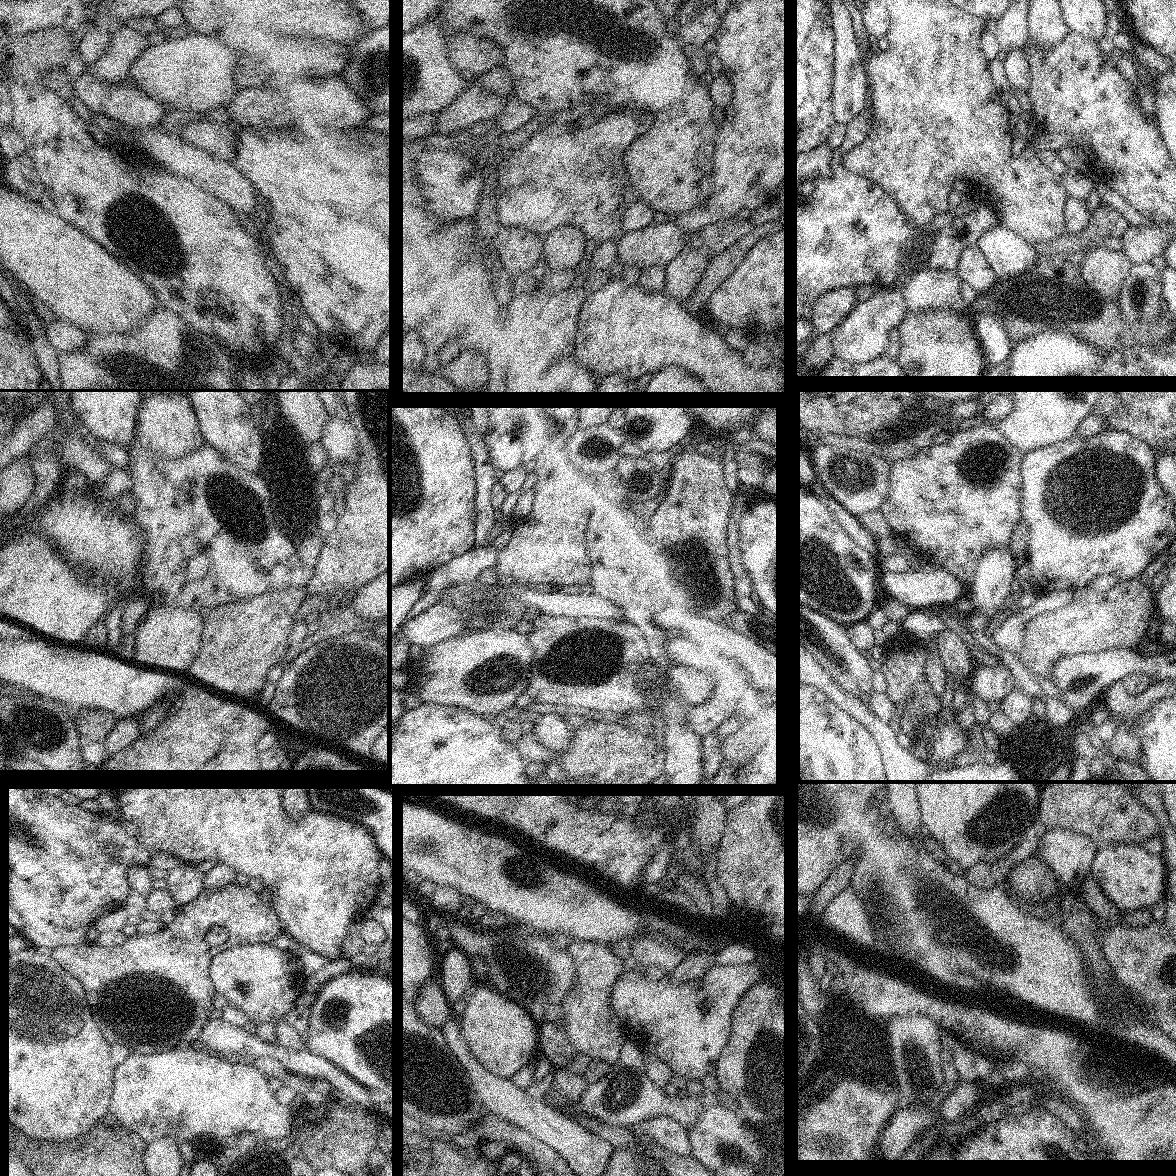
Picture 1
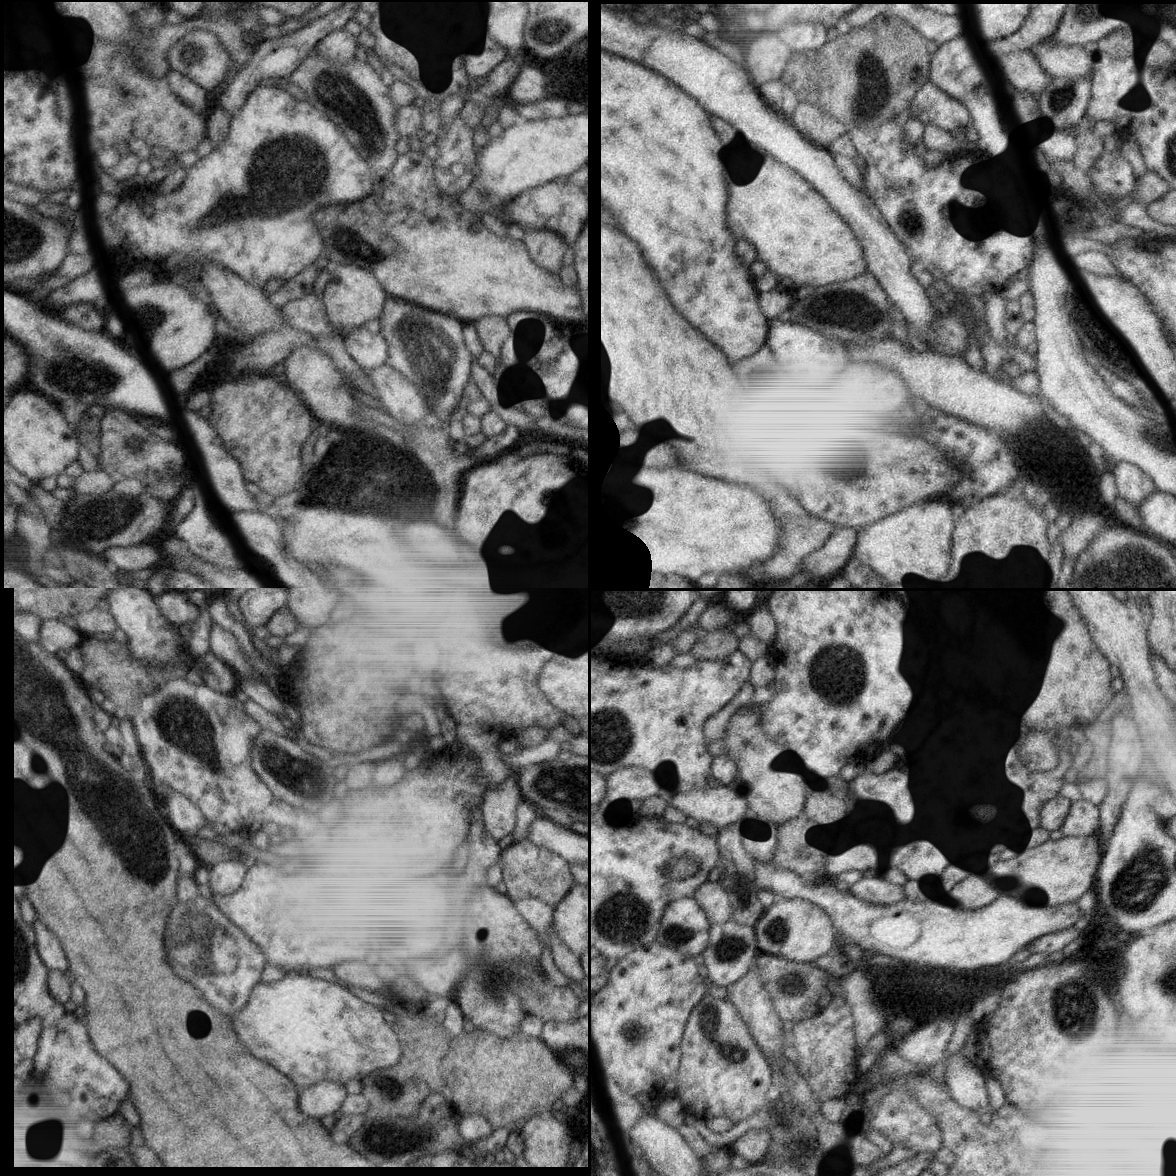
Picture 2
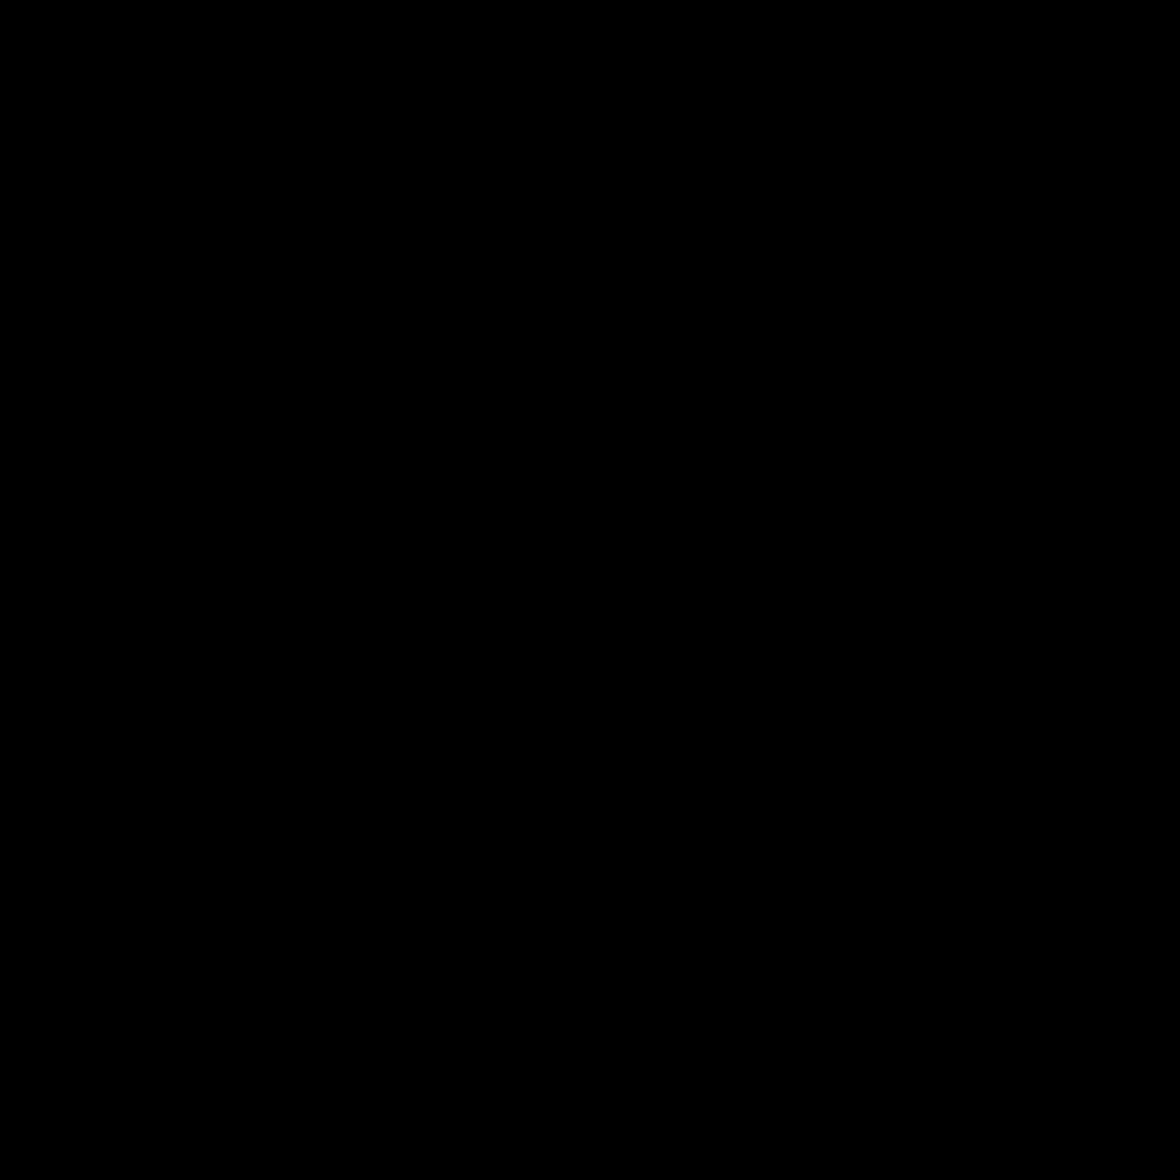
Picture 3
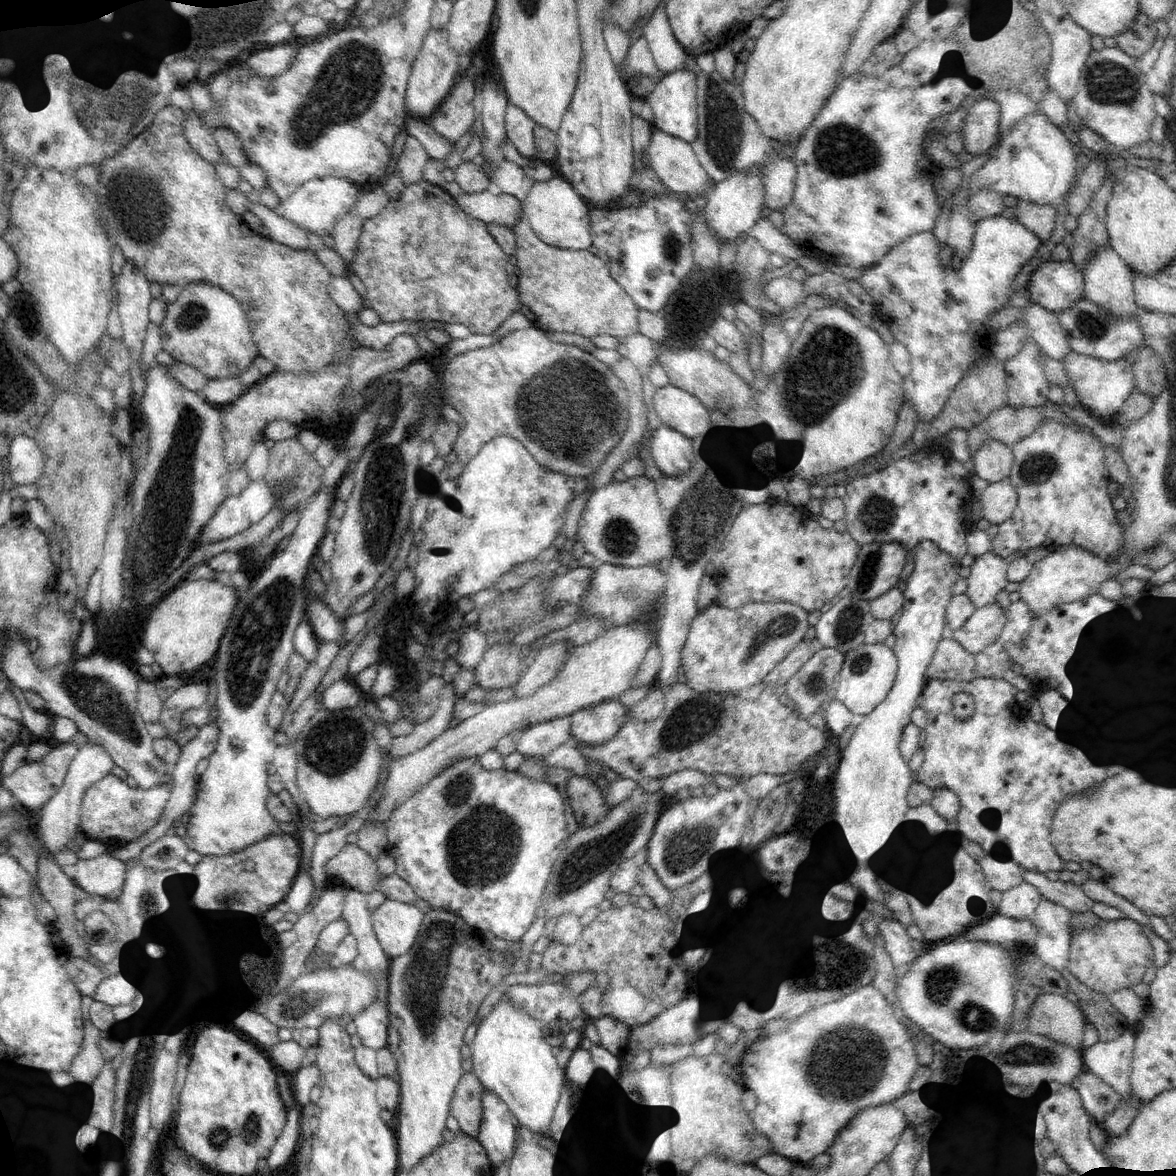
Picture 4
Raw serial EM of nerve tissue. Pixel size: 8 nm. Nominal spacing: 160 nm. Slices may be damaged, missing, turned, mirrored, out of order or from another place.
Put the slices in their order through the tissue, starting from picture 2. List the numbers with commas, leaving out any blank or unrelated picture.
2, 4, 1

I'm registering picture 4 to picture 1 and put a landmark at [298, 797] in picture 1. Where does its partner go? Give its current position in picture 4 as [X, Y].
[424, 354]

